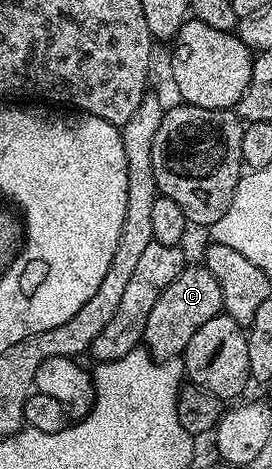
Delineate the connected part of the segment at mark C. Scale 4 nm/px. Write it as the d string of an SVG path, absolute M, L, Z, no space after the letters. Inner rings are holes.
M203 265L185 266L184 271L178 273L166 289L162 289L162 297L154 301L154 309L150 309L150 317L146 317L143 346L153 359L163 361L183 356L190 337L194 337L194 333L206 325L210 317L221 314L223 309L222 291L218 289L214 273Z

